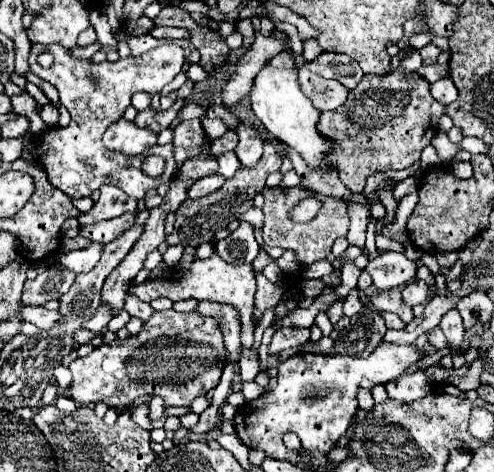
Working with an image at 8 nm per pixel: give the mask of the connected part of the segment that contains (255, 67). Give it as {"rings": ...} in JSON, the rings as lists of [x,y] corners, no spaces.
{"rings":[[[257,33],[255,43],[253,43],[251,49],[237,61],[235,71],[229,75],[227,85],[225,85],[223,91],[221,91],[221,101],[223,101],[223,105],[225,105],[225,107],[233,107],[233,105],[237,105],[243,97],[247,97],[249,91],[251,91],[253,79],[255,79],[255,75],[263,69],[263,65],[265,65],[271,57],[275,57],[275,55],[287,51],[287,49],[289,49],[289,45],[287,45],[285,41],[279,41],[279,39],[275,39],[275,37],[263,37],[261,33]]]}

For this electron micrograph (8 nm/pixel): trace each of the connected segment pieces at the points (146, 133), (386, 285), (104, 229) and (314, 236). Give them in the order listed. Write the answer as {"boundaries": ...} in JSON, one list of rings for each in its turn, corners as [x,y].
{"boundaries":[[[[119,119],[117,123],[109,125],[103,135],[103,145],[113,151],[121,151],[127,155],[139,155],[145,149],[157,143],[157,133],[151,129],[137,127],[133,121]]],[[[389,251],[381,257],[371,259],[365,271],[371,275],[377,289],[393,289],[415,277],[417,263],[409,261],[401,253]]],[[[139,211],[135,213],[123,213],[117,219],[109,219],[109,221],[101,221],[101,223],[93,223],[93,225],[85,225],[81,227],[81,235],[91,239],[91,241],[99,241],[99,243],[109,243],[113,239],[117,239],[123,231],[127,231],[137,217]]],[[[303,185],[297,187],[265,187],[263,189],[263,215],[265,215],[265,245],[269,247],[283,247],[283,249],[291,249],[295,253],[295,259],[301,267],[309,267],[311,263],[325,259],[327,253],[331,251],[333,243],[337,237],[345,237],[347,229],[349,229],[349,215],[347,215],[347,201],[343,199],[335,199],[335,197],[321,197],[323,209],[319,213],[317,219],[313,219],[307,225],[299,225],[293,223],[289,213],[291,209],[305,197],[309,197],[311,191],[307,191]]]]}

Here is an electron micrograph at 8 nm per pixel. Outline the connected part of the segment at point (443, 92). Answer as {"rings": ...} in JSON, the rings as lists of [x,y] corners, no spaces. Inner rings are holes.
{"rings":[[[443,77],[443,79],[435,81],[435,83],[431,83],[431,95],[435,99],[439,99],[443,105],[453,103],[457,99],[457,89],[455,89],[451,77]]]}

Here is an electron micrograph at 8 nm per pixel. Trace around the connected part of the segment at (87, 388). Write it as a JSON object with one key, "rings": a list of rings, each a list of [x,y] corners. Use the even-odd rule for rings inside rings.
{"rings":[[[155,311],[137,335],[103,343],[87,357],[75,359],[69,365],[73,373],[69,397],[79,405],[101,401],[109,407],[123,409],[143,395],[159,395],[167,407],[189,407],[195,397],[207,395],[217,387],[227,359],[225,355],[223,335],[215,321],[197,313]]]}

